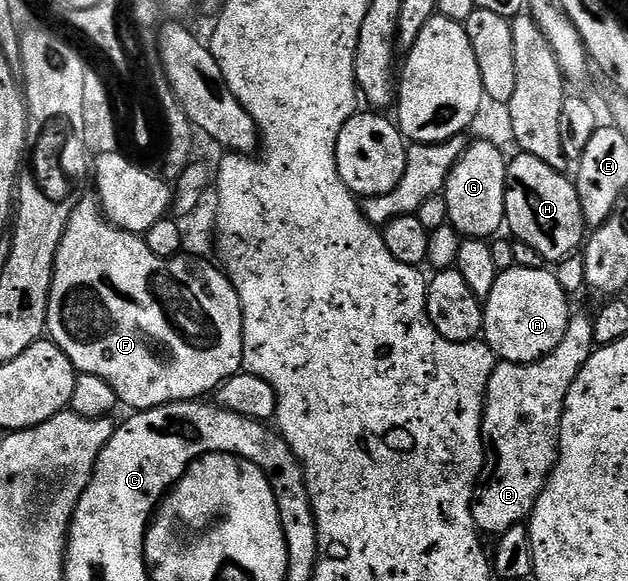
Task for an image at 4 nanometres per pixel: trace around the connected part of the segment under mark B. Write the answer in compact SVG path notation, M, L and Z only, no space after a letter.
M573 313L568 319L566 332L562 336L558 348L554 348L554 352L550 352L538 362L530 362L527 364L501 361L490 376L490 380L488 381L488 393L484 395L484 419L480 422L480 435L484 441L484 467L480 470L480 477L476 483L476 489L472 496L472 519L476 521L477 530L483 532L485 535L492 534L491 536L499 536L507 532L510 528L521 525L521 523L531 515L534 504L542 492L542 488L548 482L548 478L552 474L552 469L556 467L556 456L560 453L560 425L562 424L562 416L564 415L564 401L570 392L570 384L574 384L578 372L582 372L586 360L590 360L592 351L597 349L592 323L593 319L589 317L589 315L587 318L584 314Z

